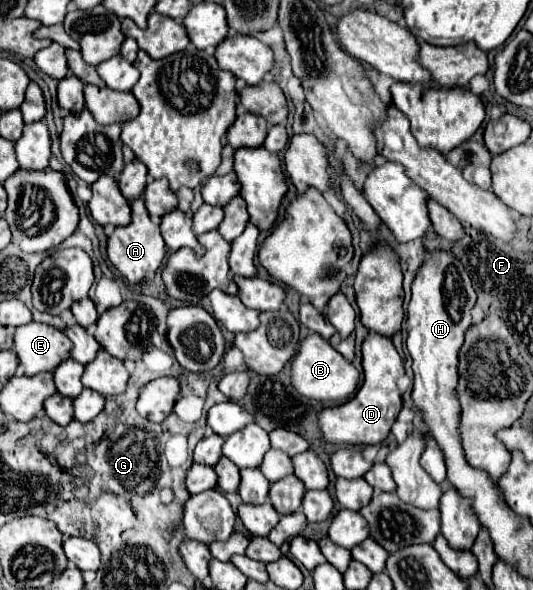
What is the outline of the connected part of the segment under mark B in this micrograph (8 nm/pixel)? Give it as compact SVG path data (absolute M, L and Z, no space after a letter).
M310 333L300 343L300 351L292 359L290 373L294 389L298 389L298 393L302 393L304 397L316 401L344 401L356 391L360 379L358 369L350 361L346 361L326 339L318 337L318 333Z

